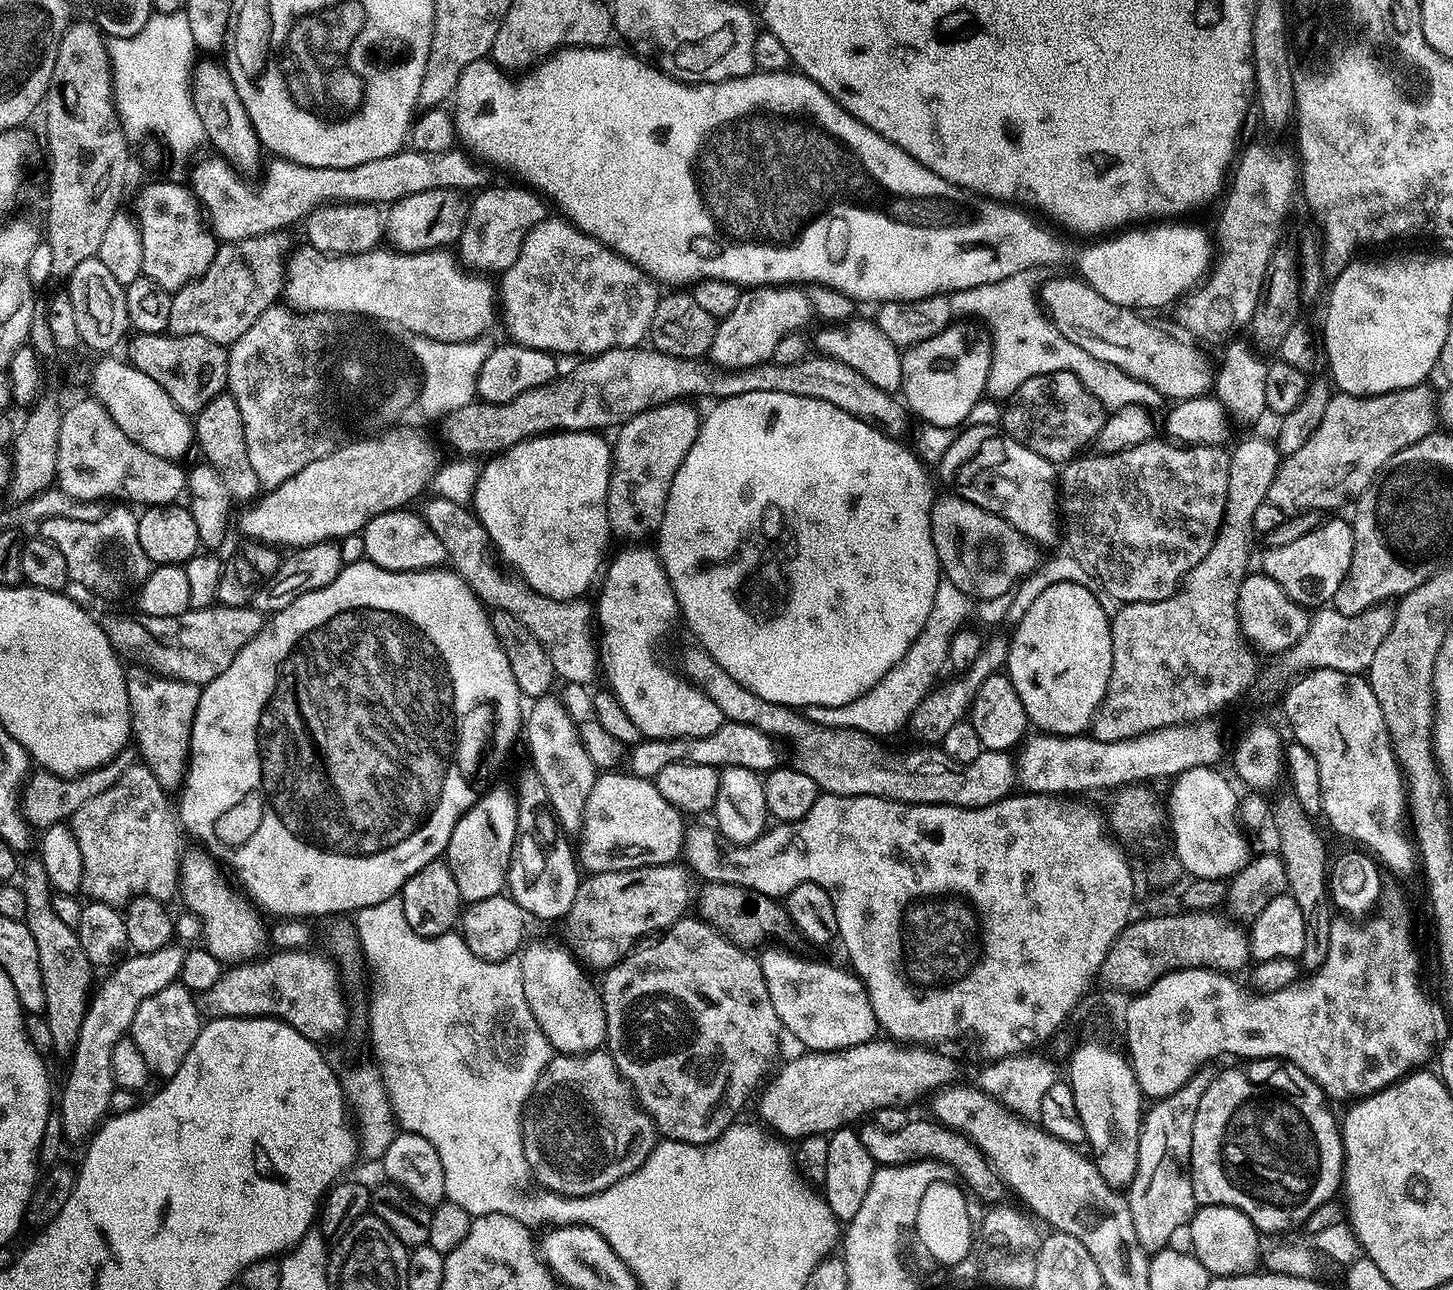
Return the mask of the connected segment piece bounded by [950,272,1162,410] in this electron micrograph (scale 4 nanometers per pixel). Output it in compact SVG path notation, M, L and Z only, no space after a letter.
M1019 272L1010 278L1002 278L1002 282L990 282L986 286L974 286L970 290L958 290L957 292L951 293L952 310L957 317L972 318L968 316L977 316L978 319L985 320L985 322L988 323L986 328L992 337L992 366L990 368L990 374L988 375L987 395L997 402L1004 402L1016 393L1018 386L1022 386L1022 382L1026 382L1026 378L1034 378L1038 374L1050 374L1051 372L1073 372L1082 382L1082 386L1086 386L1086 390L1090 390L1090 394L1094 394L1094 398L1098 398L1098 402L1102 402L1102 406L1105 410L1115 410L1117 408L1125 408L1126 406L1134 406L1135 404L1141 404L1148 410L1156 410L1156 407L1162 403L1162 397L1154 386L1123 372L1118 366L1110 366L1110 362L1102 362L1098 358L1094 358L1094 354L1086 354L1086 350L1082 350L1082 346L1074 346L1074 342L1067 340L1065 336L1052 325L1052 321L1048 319L1047 315L1045 315L1038 305L1038 294L1034 289L1034 284L1032 288L1032 278L1034 278L1032 272Z

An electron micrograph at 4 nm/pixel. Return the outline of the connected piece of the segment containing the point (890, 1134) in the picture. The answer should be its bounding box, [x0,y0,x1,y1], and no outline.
[859,1119,998,1196]

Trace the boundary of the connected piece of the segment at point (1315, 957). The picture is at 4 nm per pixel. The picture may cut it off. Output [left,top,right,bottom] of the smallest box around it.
[1276,815,1334,970]

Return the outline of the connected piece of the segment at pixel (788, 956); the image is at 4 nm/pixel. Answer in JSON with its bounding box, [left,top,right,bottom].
[758,948,878,1052]

